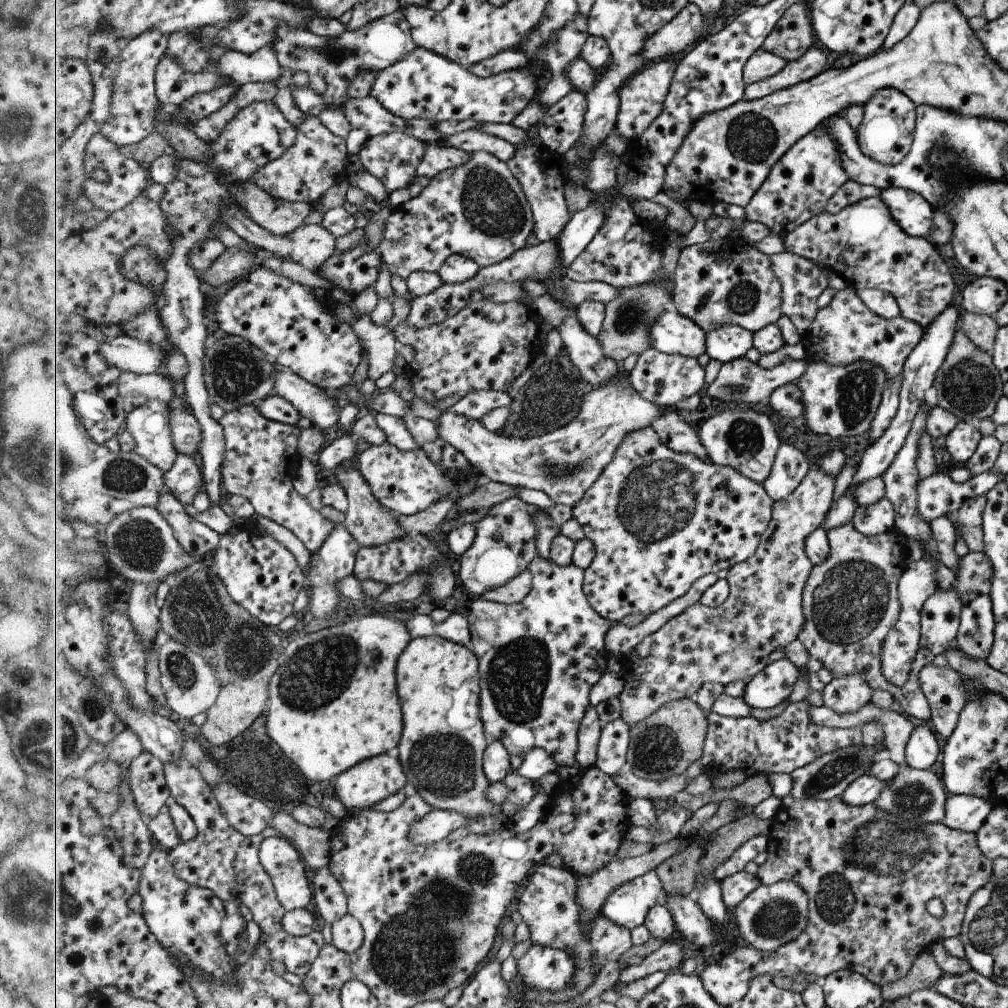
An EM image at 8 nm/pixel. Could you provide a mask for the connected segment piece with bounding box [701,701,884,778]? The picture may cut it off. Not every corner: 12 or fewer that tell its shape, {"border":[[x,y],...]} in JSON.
{"border":[[807,702],[780,717],[708,714],[711,778],[789,773],[851,745],[877,747],[877,721],[814,726]]}

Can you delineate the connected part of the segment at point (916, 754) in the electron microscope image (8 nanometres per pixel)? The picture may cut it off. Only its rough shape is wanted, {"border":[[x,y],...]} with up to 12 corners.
{"border":[[928,723],[913,726],[904,748],[911,768],[929,769],[939,748]]}

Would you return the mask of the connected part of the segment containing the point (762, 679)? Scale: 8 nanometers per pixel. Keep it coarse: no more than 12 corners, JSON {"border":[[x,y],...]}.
{"border":[[787,656],[747,683],[745,702],[763,710],[791,696],[801,671]]}

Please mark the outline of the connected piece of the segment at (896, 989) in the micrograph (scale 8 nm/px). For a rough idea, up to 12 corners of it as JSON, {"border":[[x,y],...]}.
{"border":[[923,951],[903,978],[880,987],[883,1001],[932,989],[942,972]]}

